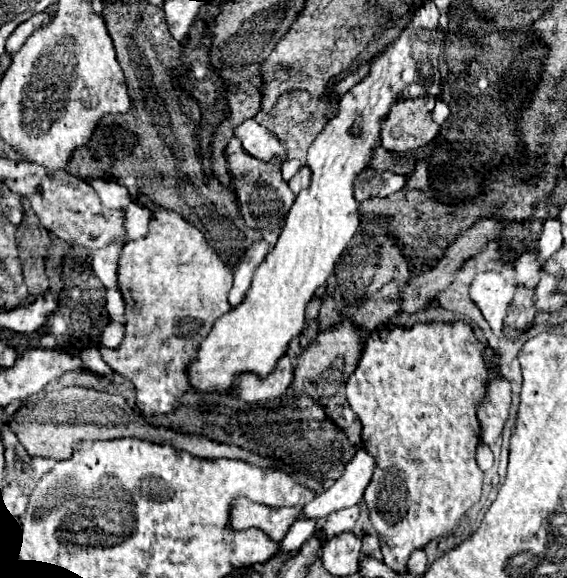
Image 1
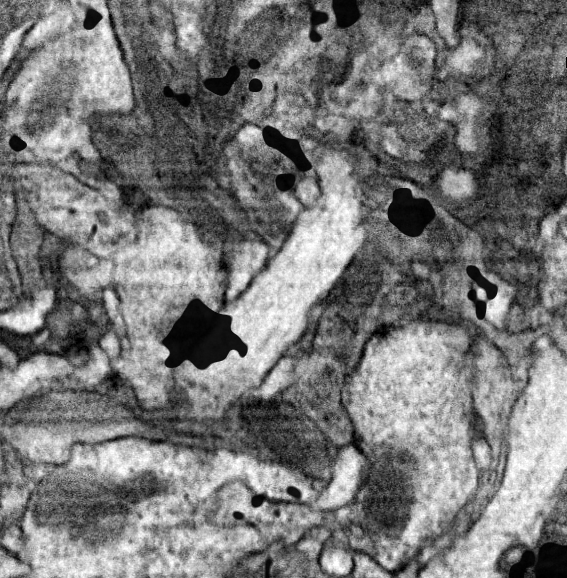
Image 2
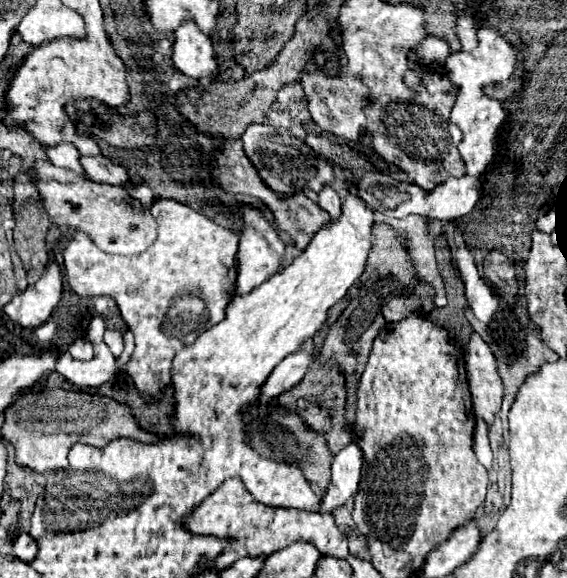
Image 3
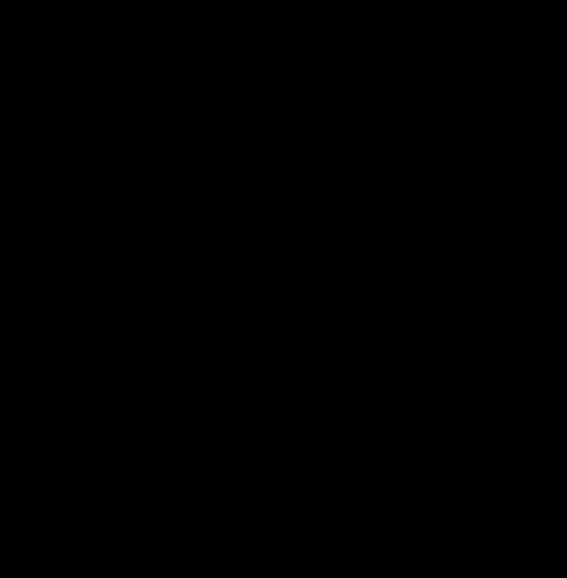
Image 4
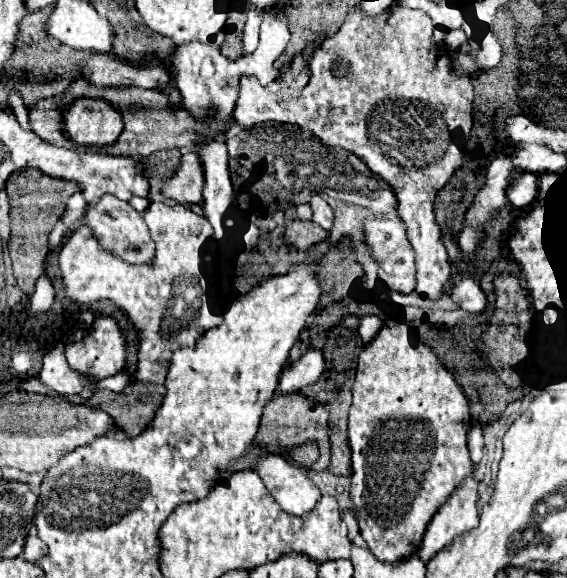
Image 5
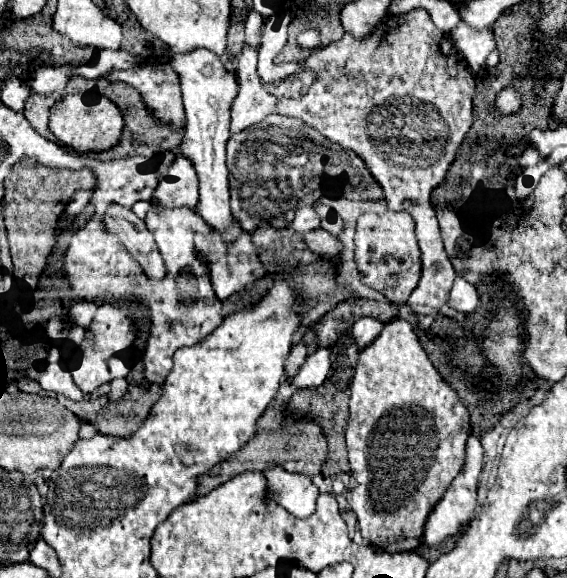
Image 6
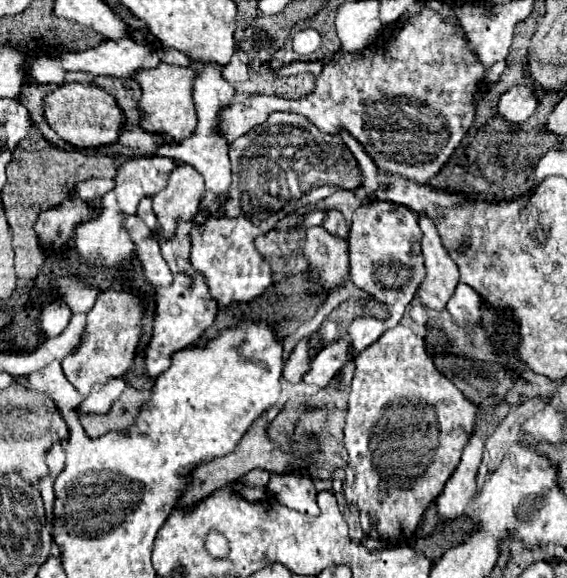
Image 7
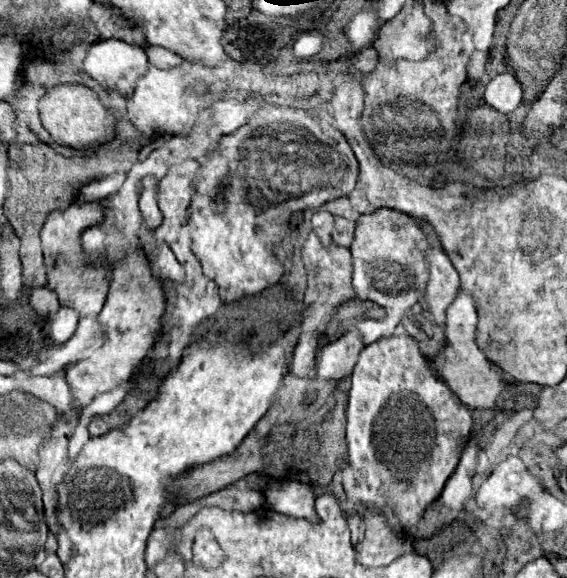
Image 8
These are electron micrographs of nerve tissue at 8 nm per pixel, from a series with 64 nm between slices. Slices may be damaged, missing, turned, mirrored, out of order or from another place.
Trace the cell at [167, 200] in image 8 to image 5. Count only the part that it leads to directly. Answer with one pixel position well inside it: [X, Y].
[187, 186]

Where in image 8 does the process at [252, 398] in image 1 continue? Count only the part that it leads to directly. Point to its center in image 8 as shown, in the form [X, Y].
[339, 359]

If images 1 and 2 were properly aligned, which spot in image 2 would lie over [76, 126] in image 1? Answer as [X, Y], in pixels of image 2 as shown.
[78, 128]

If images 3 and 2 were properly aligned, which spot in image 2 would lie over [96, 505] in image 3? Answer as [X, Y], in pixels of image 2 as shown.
[92, 501]

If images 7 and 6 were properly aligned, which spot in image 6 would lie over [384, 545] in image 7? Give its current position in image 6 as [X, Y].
[384, 546]

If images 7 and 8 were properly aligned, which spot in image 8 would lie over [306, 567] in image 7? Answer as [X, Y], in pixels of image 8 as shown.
[305, 574]

